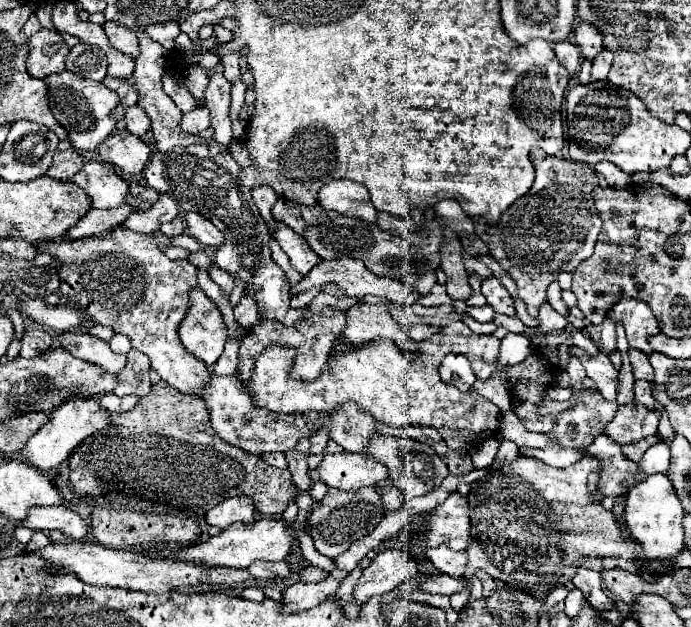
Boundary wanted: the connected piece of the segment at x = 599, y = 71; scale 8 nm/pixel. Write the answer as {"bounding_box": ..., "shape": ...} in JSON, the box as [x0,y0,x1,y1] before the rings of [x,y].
{"bounding_box":[592,49,612,81],"shape":[[[602,49],[592,61],[592,79],[604,81],[610,71],[610,65],[612,65],[612,53],[608,49]]]}

